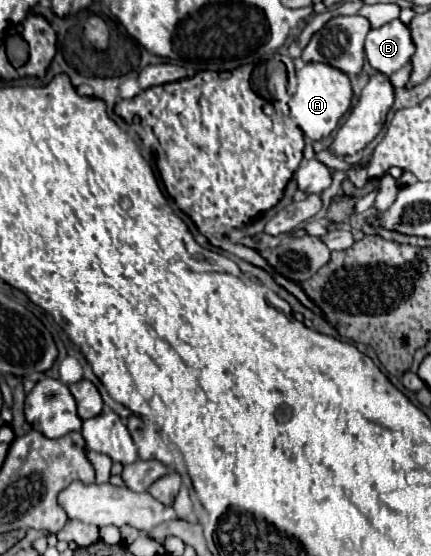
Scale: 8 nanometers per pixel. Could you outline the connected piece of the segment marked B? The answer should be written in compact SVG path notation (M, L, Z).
M399 18L369 30L365 38L365 54L369 64L381 74L393 74L413 56L413 40L409 26Z

